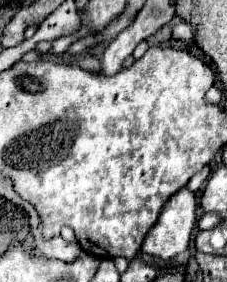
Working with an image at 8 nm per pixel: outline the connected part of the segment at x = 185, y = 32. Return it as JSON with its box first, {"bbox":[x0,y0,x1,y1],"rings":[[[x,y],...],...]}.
{"bbox":[172,23,194,41],"rings":[[[178,23],[172,27],[172,39],[182,39],[182,41],[192,41],[194,39],[194,27],[186,23]]]}

